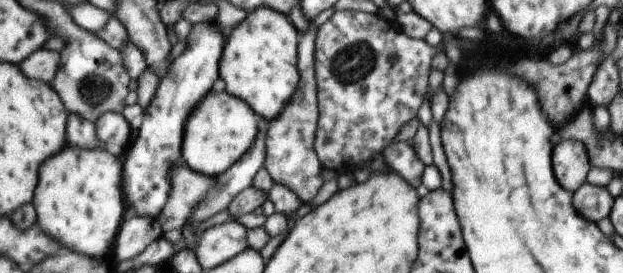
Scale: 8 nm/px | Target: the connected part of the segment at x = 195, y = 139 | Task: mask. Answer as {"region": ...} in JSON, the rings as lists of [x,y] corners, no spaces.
{"region":[[[210,91],[208,97],[194,108],[185,127],[185,140],[182,144],[182,161],[194,171],[218,178],[226,173],[250,148],[261,131],[263,121],[247,101],[234,94]]]}

